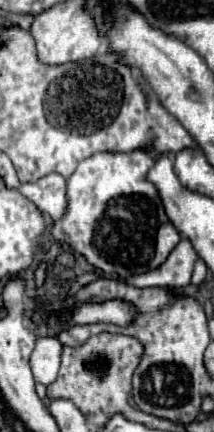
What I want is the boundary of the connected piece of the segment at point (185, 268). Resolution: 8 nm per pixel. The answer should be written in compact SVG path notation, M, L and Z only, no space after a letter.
M182 238L162 266L158 266L156 270L150 270L146 274L132 276L126 282L136 288L182 288L191 281L194 262L196 262L196 252L194 252L190 240Z

